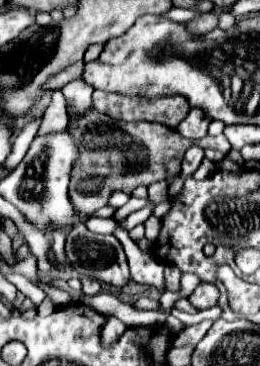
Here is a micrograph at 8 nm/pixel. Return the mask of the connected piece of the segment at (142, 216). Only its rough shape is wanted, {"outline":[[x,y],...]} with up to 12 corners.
{"outline":[[148,204],[132,212],[122,226],[132,230],[136,224],[146,222],[156,204]]}

